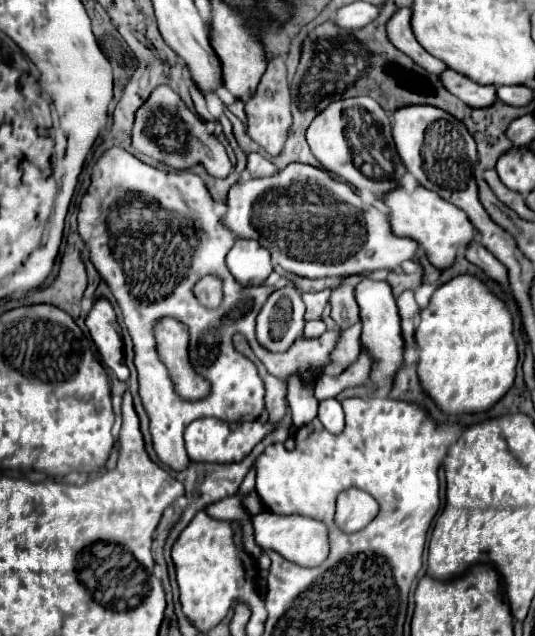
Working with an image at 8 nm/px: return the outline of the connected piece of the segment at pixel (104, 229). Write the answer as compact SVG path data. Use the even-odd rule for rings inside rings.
M112 147L104 151L94 165L92 183L80 201L78 233L90 249L92 265L120 303L126 329L134 341L134 363L140 383L138 393L150 417L154 451L160 461L170 465L174 471L182 471L190 463L182 439L188 423L198 417L254 421L264 411L262 381L254 363L234 349L234 333L248 337L256 357L262 359L266 369L282 381L288 381L290 377L298 377L300 381L316 381L320 371L330 365L330 353L340 339L340 331L326 331L324 335L311 339L301 337L288 353L270 353L256 343L254 325L262 305L276 289L294 283L284 277L274 287L242 287L232 277L224 257L236 239L234 233L222 223L222 215L216 212L216 200L198 175L188 171L160 171L138 161L122 147ZM206 275L222 279L224 301L218 309L206 309L194 297L194 285ZM166 317L172 317L188 327L190 365L210 383L210 393L204 399L182 399L174 389L170 371L158 357L154 325Z

